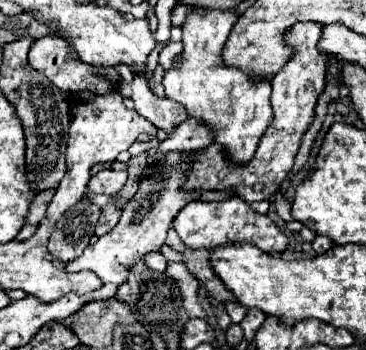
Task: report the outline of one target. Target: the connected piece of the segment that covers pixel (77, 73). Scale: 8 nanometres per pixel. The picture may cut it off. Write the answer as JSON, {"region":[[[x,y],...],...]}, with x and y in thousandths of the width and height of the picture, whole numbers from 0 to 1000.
{"region":[[[126,103],[126,109],[109,109],[109,114],[93,114],[87,137],[82,137],[82,154],[77,154],[77,171],[82,171],[82,189],[104,206],[115,206],[120,217],[131,217],[164,257],[197,269],[197,263],[213,263],[213,257],[246,257],[246,263],[262,263],[262,269],[284,269],[284,263],[306,263],[306,240],[295,240],[295,229],[273,229],[262,217],[262,206],[295,206],[295,217],[317,217],[317,229],[328,223],[317,200],[290,200],[290,194],[246,194],[240,183],[230,183],[224,171],[213,171],[208,154],[197,154],[191,131],[158,109],[158,103]]]}

